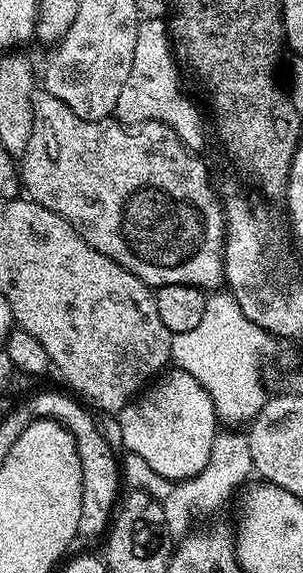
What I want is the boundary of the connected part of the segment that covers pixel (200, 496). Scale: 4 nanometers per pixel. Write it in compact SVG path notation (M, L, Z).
M238 430L217 433L214 444L211 445L211 456L206 468L194 478L175 483L170 494L162 501L167 528L173 537L185 535L194 518L206 516L218 509L238 486L243 487L250 480L248 478L253 472L247 435Z

